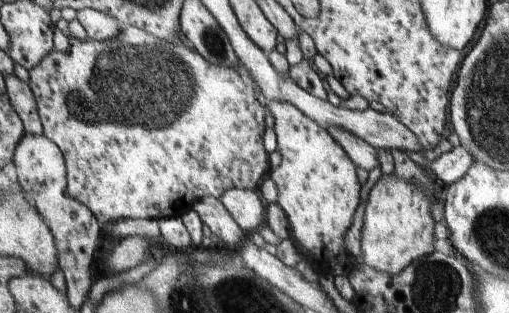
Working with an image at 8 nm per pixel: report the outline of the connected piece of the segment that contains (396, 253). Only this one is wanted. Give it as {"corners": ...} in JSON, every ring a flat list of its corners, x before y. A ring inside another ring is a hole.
{"corners":[[392,174,382,175,373,186,365,208,361,229,360,264,389,276,401,274,414,261,434,253,435,220,431,216,431,197,421,186,395,178]]}

